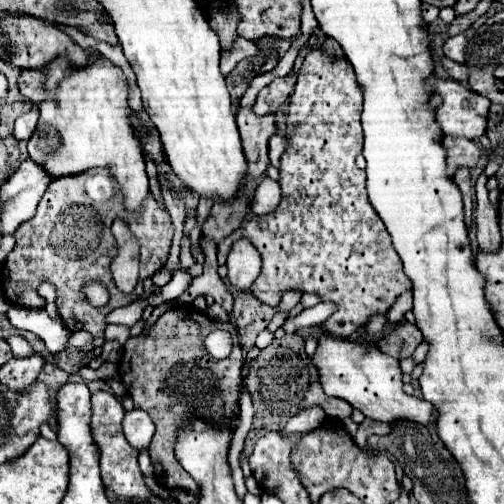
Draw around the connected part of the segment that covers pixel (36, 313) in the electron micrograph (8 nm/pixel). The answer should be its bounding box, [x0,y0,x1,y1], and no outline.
[7,306,71,354]

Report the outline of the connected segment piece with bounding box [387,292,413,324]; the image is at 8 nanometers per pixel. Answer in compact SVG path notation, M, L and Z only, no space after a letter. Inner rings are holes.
M403 292L403 294L395 300L395 304L391 306L391 310L389 310L389 314L387 314L389 322L391 322L391 324L401 322L403 314L405 314L407 310L411 310L411 308L413 308L413 296L411 296L411 292Z

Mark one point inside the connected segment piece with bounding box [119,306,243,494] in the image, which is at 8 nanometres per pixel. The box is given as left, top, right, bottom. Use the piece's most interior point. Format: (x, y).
(168, 373)

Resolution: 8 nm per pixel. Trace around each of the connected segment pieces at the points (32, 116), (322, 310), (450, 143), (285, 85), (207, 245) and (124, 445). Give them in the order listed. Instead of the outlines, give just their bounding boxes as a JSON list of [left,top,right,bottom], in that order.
[[13,108,39,140],[283,302,337,334],[443,136,481,176],[253,76,293,114],[177,236,233,314],[91,392,151,500]]

